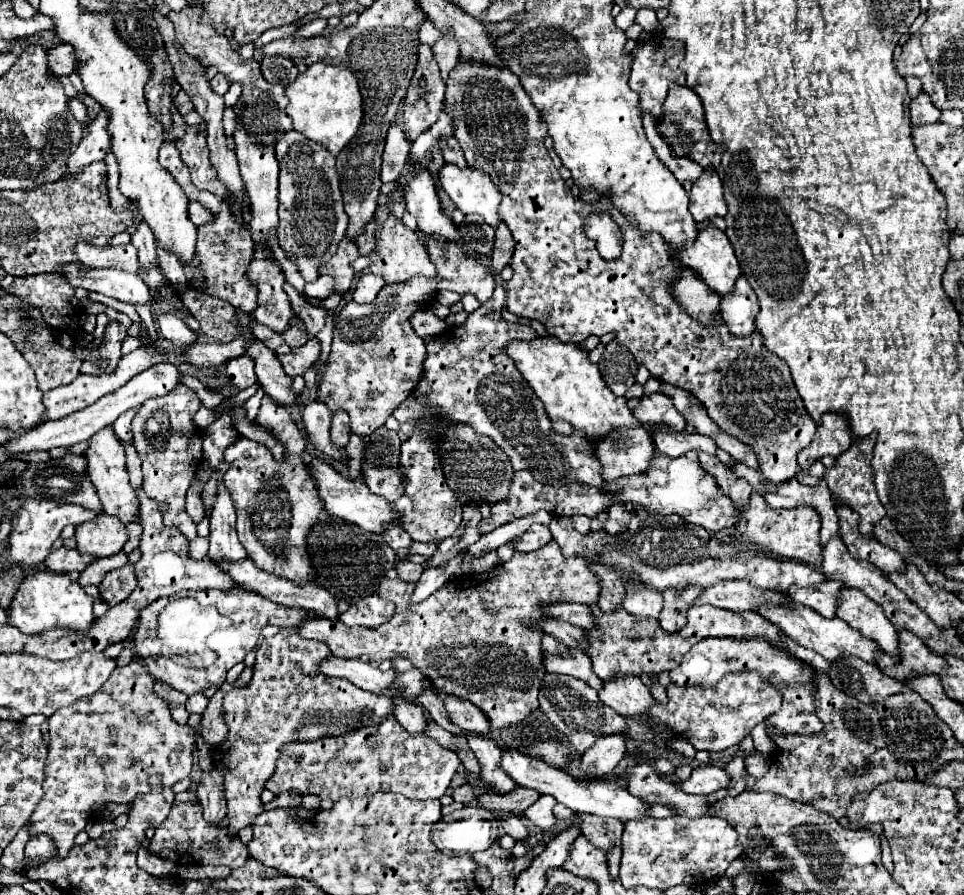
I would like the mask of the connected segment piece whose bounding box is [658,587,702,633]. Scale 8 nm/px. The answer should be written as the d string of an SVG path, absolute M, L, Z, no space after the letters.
M684 587L682 591L664 591L664 607L658 617L660 625L668 633L676 633L686 625L686 611L694 605L696 597L702 593L700 587Z

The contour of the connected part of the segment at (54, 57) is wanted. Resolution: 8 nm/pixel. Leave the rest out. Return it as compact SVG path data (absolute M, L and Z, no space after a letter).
M60 43L52 49L46 51L48 55L48 73L54 77L60 75L70 75L72 71L76 71L76 57L74 57L74 49L66 43Z

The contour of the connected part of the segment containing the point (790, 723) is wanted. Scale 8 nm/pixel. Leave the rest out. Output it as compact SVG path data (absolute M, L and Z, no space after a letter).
M728 637L702 639L688 651L686 657L682 657L682 663L670 671L670 679L676 685L712 687L726 673L738 673L738 671L758 671L762 679L768 679L770 683L774 683L778 691L782 693L784 697L782 707L778 713L766 719L766 725L772 725L786 733L796 733L796 735L816 735L824 729L822 721L814 713L812 671L798 659L790 657L788 653L774 649L764 639L748 639L748 641L738 641L738 639L728 639Z

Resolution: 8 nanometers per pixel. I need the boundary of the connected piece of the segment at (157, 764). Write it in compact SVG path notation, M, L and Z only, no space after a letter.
M132 661L130 665L126 667L116 667L110 675L110 679L90 697L86 699L78 699L78 703L72 703L70 707L62 707L62 711L56 711L52 717L48 717L48 725L50 725L50 751L48 751L48 759L46 759L46 769L44 769L44 797L42 801L38 803L38 807L34 809L34 813L30 815L30 837L38 837L38 835L48 835L54 845L56 845L56 857L66 857L70 853L70 849L74 847L74 837L84 831L84 827L96 819L96 811L100 807L104 807L106 803L132 803L136 795L140 793L148 793L150 791L150 783L148 779L152 775L160 775L162 783L172 787L176 781L188 777L192 773L192 765L194 765L194 745L196 745L196 739L194 739L194 729L188 727L188 725L178 725L172 717L170 717L170 709L166 705L164 699L158 699L158 695L154 695L154 677L146 671L144 663L142 661Z

